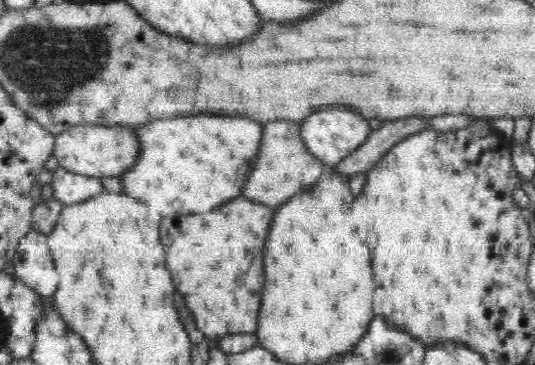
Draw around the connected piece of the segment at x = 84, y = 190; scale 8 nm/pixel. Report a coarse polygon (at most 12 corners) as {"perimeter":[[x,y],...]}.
{"perimeter":[[59,167],[53,198],[64,206],[89,200],[105,189],[100,179]]}

